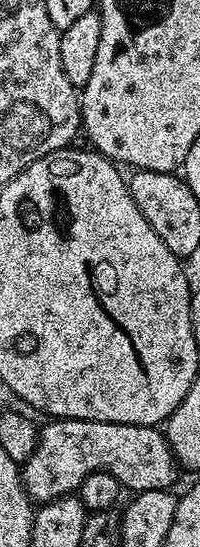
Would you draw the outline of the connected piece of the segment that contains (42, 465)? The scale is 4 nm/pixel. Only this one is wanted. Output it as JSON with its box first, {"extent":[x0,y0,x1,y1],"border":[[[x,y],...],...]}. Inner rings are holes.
{"extent":[20,419,179,505],"border":[[[53,419],[47,423],[49,424],[40,428],[37,447],[29,461],[22,464],[20,472],[23,489],[32,502],[42,505],[59,496],[72,494],[78,490],[85,477],[97,471],[109,472],[117,478],[122,488],[126,490],[129,488],[133,493],[159,488],[168,490],[175,485],[173,483],[179,469],[174,462],[174,455],[164,432],[156,426],[121,425],[115,422],[93,422],[84,419]]]}

